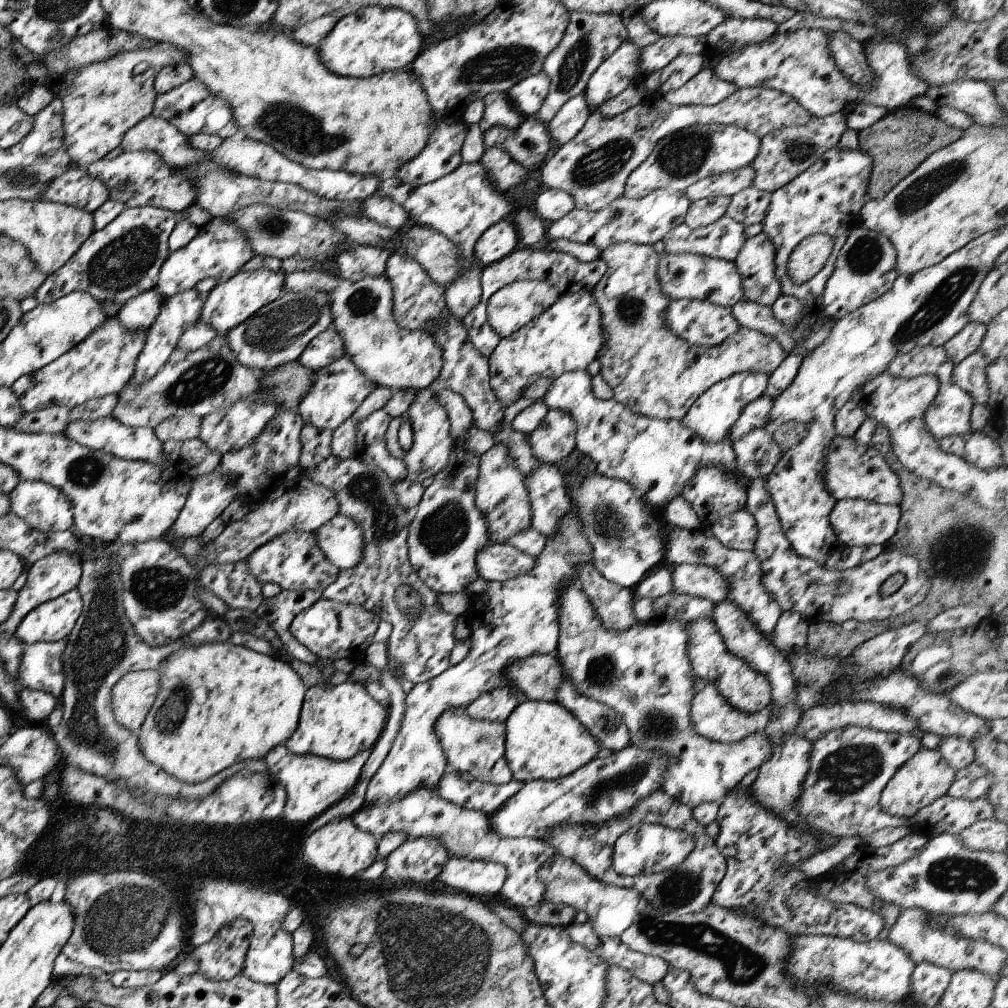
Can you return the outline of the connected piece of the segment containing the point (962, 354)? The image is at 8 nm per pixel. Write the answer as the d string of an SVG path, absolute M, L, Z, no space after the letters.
M969 323L954 338L945 342L943 347L954 364L960 364L967 356L976 352L982 344L987 325L982 323Z

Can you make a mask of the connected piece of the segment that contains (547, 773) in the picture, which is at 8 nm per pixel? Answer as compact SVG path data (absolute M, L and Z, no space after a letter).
M526 699L505 720L505 757L513 778L520 782L554 780L584 766L600 750L598 741L558 702Z

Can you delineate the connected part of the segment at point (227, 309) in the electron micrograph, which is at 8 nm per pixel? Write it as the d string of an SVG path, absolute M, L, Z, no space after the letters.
M262 268L254 271L238 271L226 282L218 283L205 298L198 322L211 326L218 335L226 335L244 320L256 314L263 306L270 304L283 293L286 274Z

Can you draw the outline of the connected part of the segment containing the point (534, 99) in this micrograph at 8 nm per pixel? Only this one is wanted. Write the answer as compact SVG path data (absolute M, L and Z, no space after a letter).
M540 71L516 83L506 93L522 116L535 117L538 109L543 106L550 81L550 77L544 71Z

